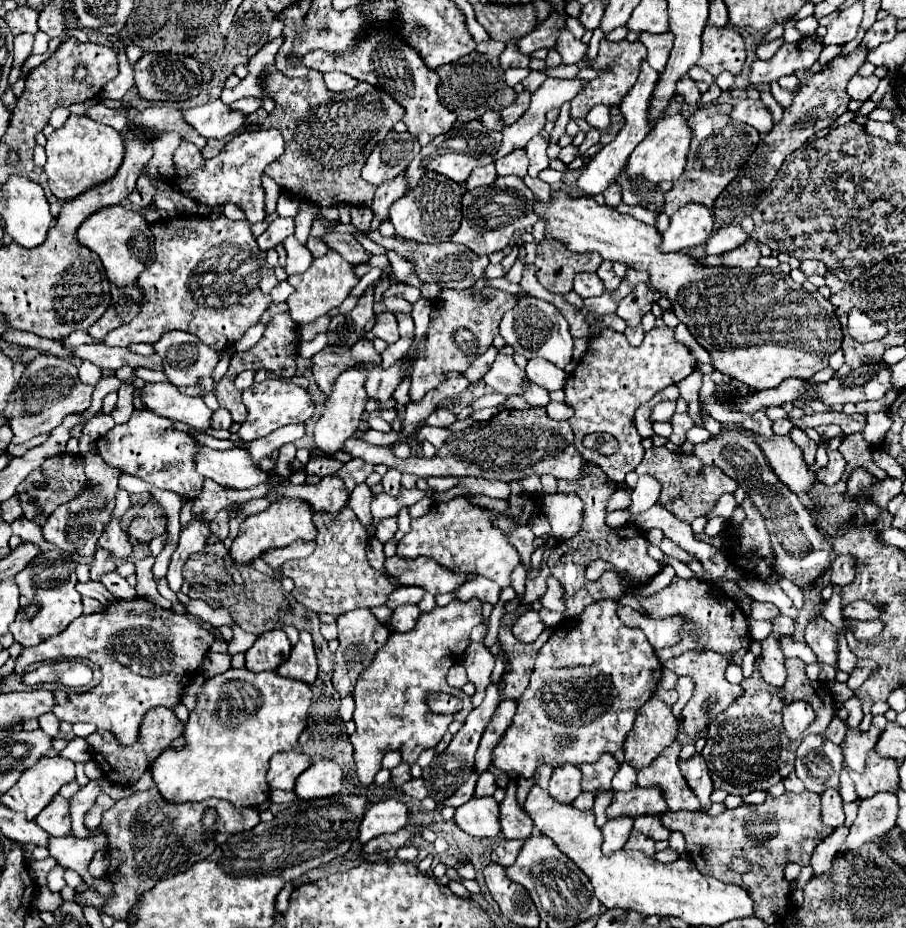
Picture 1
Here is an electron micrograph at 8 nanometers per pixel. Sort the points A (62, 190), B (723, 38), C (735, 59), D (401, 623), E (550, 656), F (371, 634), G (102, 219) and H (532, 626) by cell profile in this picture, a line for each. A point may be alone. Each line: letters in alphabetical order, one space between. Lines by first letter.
A
B C
D
E
F
G
H

